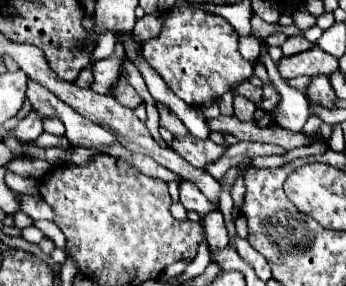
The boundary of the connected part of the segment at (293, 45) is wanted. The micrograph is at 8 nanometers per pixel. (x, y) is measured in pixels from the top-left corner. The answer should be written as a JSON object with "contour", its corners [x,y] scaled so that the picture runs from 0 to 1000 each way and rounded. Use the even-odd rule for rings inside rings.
{"contour":[[[850,122],[850,129],[827,136],[827,150],[815,157],[815,185],[821,185],[821,199],[838,199],[838,192],[873,185],[873,178],[884,178],[896,164],[902,164],[902,150],[884,143],[873,122]]]}

